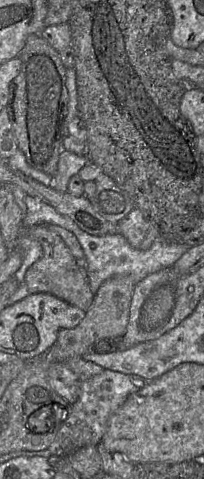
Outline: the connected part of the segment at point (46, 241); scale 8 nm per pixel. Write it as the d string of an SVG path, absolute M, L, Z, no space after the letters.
M46 225L32 226L25 231L25 234L37 240L43 249L42 257L27 270L25 275L24 284L30 293L49 293L87 312L93 305L96 293L90 289L86 259L78 261L62 238L49 230Z

